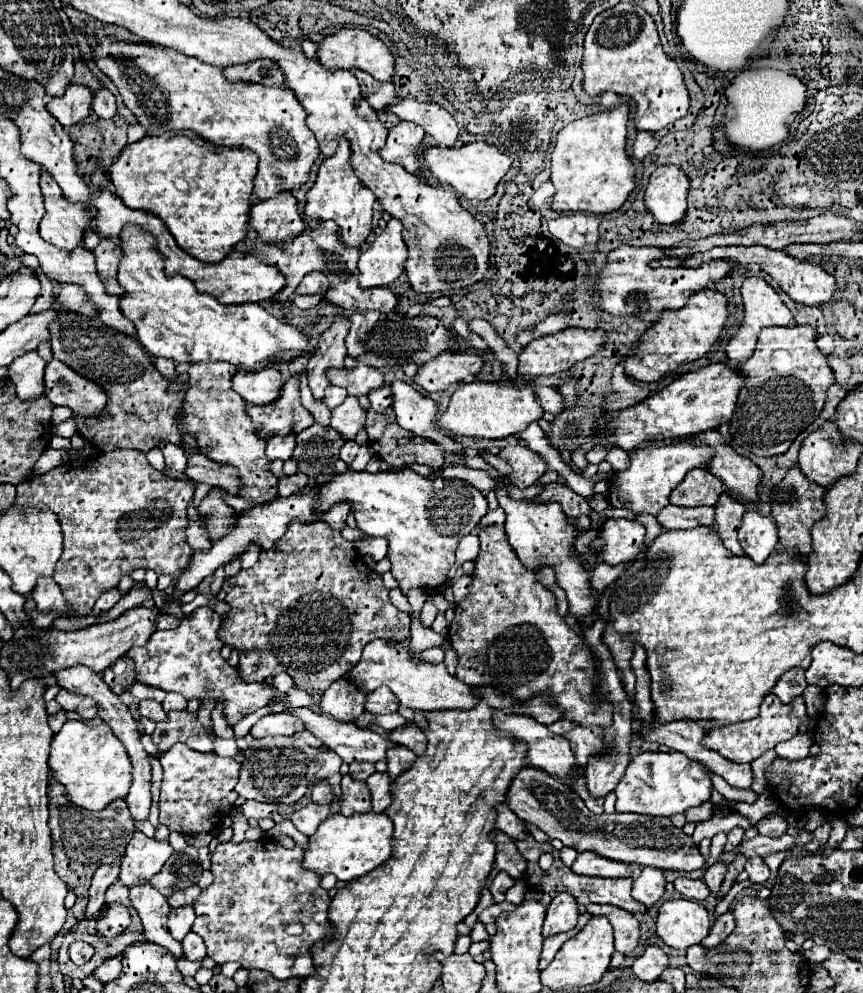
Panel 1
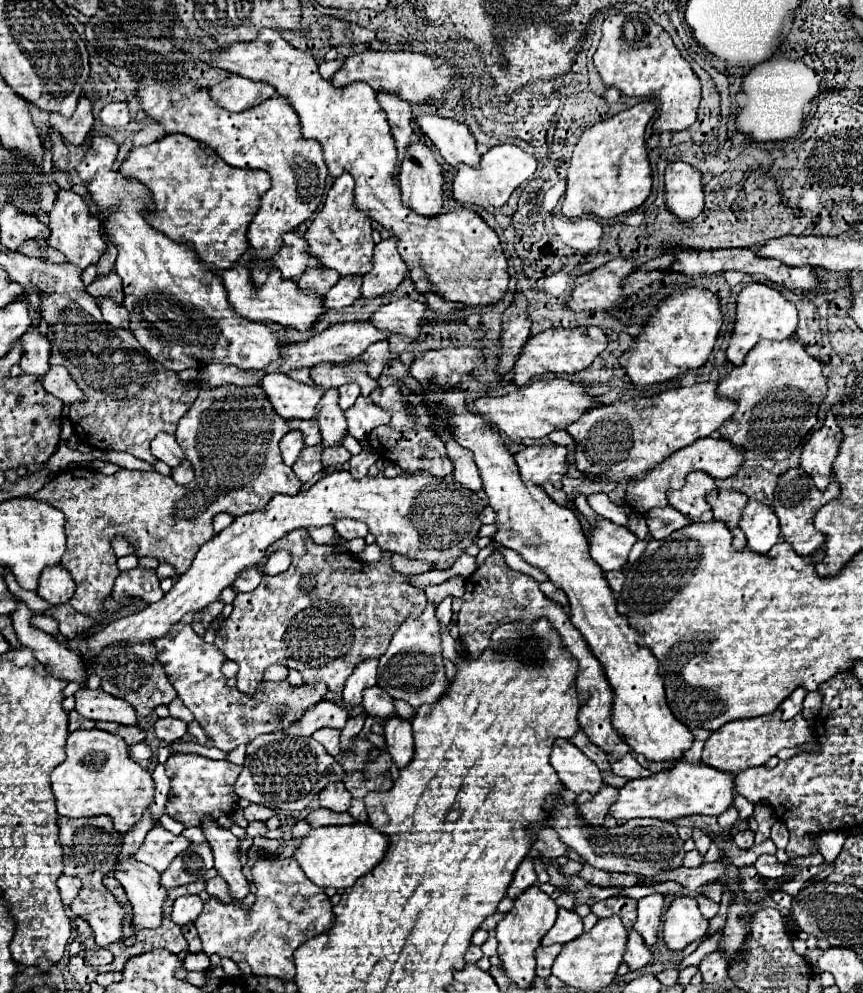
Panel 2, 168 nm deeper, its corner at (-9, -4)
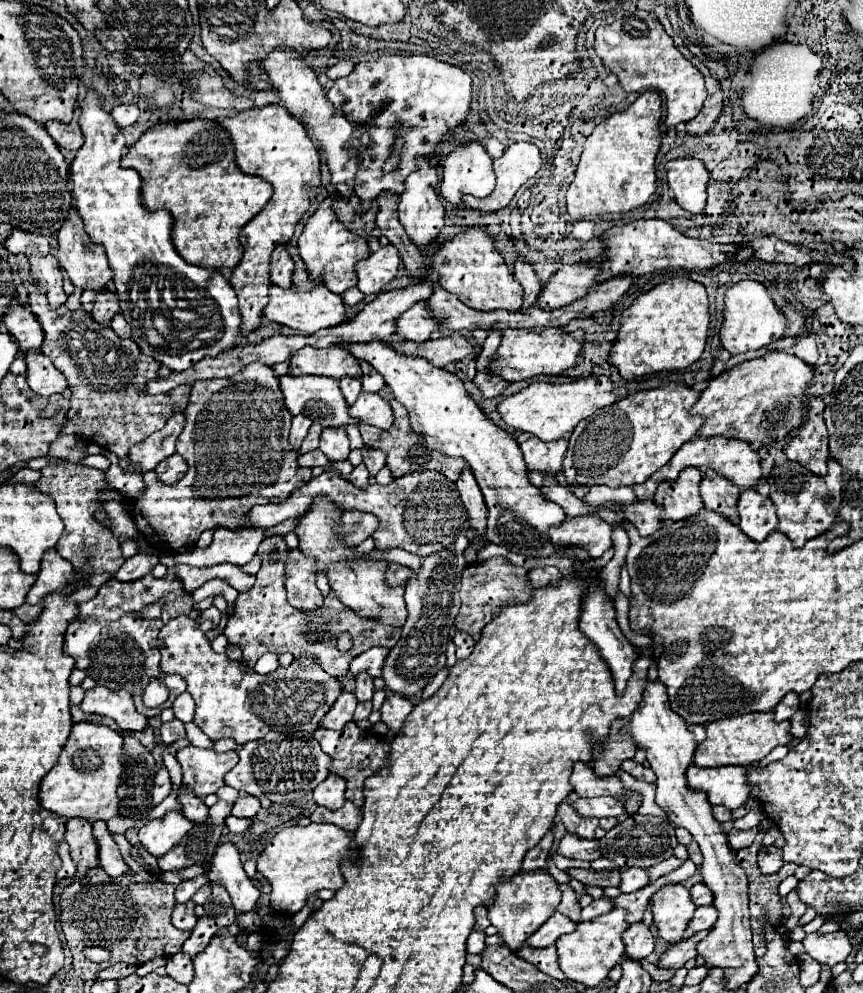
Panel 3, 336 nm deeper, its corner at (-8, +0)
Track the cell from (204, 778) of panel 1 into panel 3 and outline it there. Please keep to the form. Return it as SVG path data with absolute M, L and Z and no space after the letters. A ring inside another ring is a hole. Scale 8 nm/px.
M193 745L179 749L175 757L183 769L183 787L193 791L199 799L217 793L225 785L225 773L239 763L235 751L217 753L213 749L197 749Z

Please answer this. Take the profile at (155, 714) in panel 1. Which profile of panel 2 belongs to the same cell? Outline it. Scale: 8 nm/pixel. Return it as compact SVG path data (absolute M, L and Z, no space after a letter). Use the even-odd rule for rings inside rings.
M166 717L166 719L158 719L154 723L154 731L156 731L156 737L164 743L174 743L178 739L184 737L186 733L186 723L180 721L180 719L174 719L174 717Z

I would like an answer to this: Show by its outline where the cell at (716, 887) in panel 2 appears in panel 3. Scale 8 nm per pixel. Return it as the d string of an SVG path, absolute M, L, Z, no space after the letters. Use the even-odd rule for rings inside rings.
M695 883L691 887L691 899L695 901L695 905L713 905L713 891L703 885L703 883Z

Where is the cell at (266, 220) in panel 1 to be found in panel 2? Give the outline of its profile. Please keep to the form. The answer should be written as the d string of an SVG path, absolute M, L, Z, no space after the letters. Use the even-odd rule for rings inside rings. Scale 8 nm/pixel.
M296 231L284 235L282 249L272 257L272 265L282 273L284 279L296 279L306 271L310 263L310 255L306 253L306 247L308 247L306 241L298 237Z

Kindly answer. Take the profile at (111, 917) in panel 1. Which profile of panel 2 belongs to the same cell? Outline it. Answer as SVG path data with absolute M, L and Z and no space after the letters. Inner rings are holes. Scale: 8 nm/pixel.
M104 815L100 817L88 817L88 819L68 819L60 817L60 843L64 847L64 873L74 875L82 879L82 889L78 897L70 903L70 909L88 921L96 935L96 947L108 947L110 943L118 941L122 937L122 921L124 921L124 909L120 909L118 901L110 895L110 891L102 885L102 879L110 873L112 865L116 863L120 851L122 851L122 833L114 835L112 821Z

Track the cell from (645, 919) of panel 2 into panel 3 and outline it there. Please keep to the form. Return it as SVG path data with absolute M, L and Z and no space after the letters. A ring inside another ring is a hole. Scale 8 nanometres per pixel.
M643 921L629 925L629 929L623 933L623 941L625 941L625 955L631 959L641 961L653 951L653 933Z

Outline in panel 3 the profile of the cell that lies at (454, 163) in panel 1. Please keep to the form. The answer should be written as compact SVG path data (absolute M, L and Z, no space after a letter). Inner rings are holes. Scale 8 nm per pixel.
M513 143L499 159L493 159L493 171L497 177L495 191L485 199L471 195L463 197L463 205L479 211L499 211L509 205L515 191L527 183L541 167L541 153L533 143Z

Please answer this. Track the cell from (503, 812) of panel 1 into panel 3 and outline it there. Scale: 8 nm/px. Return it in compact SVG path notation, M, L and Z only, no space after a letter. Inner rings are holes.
M565 833L563 839L559 841L557 853L563 857L571 857L571 859L583 859L583 861L593 861L597 857L601 857L597 841L589 841L589 839L581 839L575 837L573 833Z

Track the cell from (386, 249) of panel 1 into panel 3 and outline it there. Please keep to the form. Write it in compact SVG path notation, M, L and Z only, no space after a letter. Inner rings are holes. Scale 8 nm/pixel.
M391 243L381 247L379 251L371 253L367 259L359 261L355 271L359 277L357 287L361 289L361 293L379 295L385 289L385 285L391 279L395 279L399 263L401 263L399 253Z

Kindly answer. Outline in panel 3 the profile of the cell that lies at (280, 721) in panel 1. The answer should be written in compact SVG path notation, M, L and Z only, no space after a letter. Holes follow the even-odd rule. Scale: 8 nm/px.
M341 693L337 697L337 701L333 703L333 707L327 711L327 715L321 719L319 727L325 727L325 729L343 729L345 723L351 721L353 717L353 711L355 711L355 705L357 705L357 699L353 693Z

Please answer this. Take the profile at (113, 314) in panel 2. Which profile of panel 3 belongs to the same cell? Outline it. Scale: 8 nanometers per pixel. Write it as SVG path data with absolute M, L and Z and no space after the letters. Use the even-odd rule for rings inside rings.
M117 313L117 315L111 319L111 329L113 329L119 337L131 337L131 327L127 325L127 321L123 319L121 313Z

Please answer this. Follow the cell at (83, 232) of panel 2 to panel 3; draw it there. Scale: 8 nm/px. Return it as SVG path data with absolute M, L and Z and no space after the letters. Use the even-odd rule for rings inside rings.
M71 207L69 215L63 219L63 227L59 229L57 237L59 237L59 247L57 247L55 257L59 259L59 265L67 271L71 283L75 287L81 287L81 289L95 289L95 291L105 289L107 283L113 277L113 273L109 269L109 263L107 263L105 249L103 249L103 245L95 245L87 237L87 233L83 229L83 221L81 221L81 217L79 217L75 207Z

